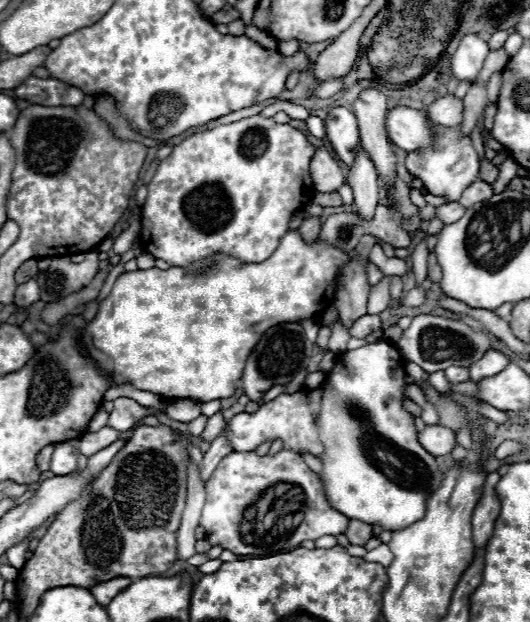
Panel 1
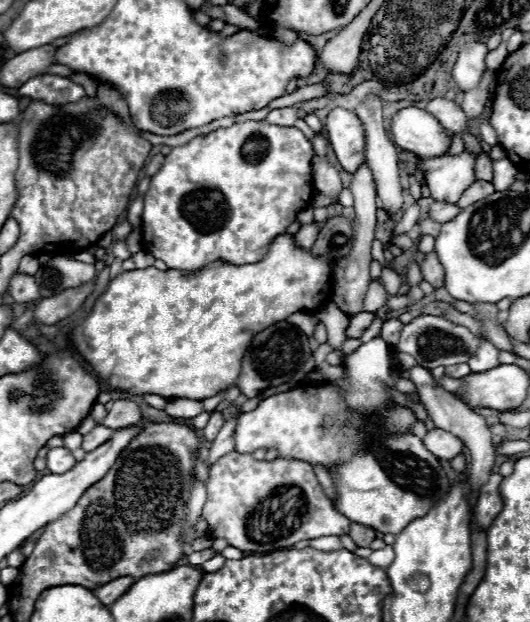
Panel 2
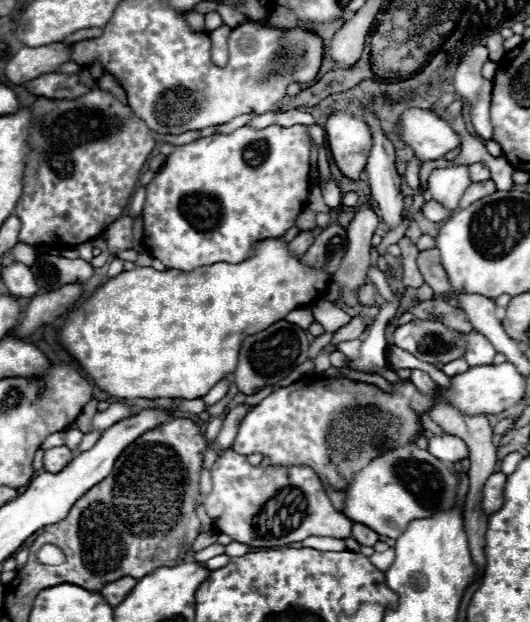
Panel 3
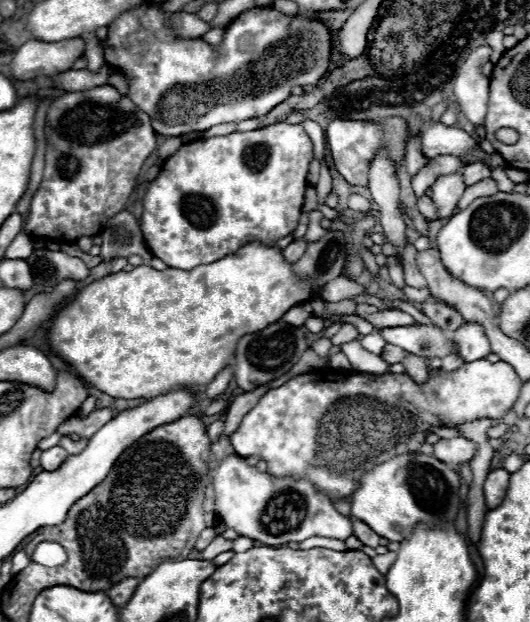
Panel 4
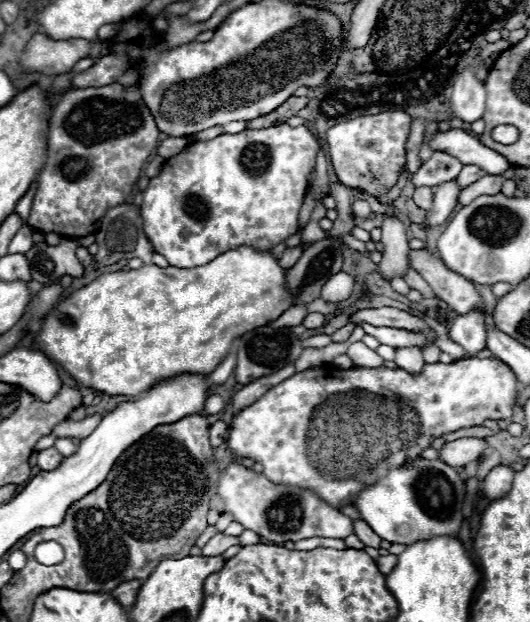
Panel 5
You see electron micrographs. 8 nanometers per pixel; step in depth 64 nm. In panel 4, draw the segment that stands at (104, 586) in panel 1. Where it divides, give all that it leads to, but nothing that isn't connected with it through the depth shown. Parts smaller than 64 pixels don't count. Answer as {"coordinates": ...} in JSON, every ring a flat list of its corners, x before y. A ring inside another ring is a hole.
{"coordinates":[[124,578,118,584,114,584,112,588,108,588,106,594,110,596,114,606,124,606,124,602,128,602,128,598,132,598,138,582,140,582,138,578]]}

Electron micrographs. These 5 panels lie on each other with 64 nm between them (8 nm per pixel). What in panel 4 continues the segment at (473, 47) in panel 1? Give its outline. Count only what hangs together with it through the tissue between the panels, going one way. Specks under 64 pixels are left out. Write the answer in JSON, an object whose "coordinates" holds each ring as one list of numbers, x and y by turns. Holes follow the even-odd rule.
{"coordinates":[[490,46,476,48,466,62,456,72,454,80,454,96,456,104,464,112,464,116,474,126,484,126,488,114,488,96,490,96,490,80,482,76,482,64,488,62,492,54]]}

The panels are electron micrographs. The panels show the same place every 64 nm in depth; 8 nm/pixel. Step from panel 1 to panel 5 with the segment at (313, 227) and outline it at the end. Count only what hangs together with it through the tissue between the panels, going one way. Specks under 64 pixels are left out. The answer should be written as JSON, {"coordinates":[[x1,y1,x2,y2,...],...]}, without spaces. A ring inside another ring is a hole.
{"coordinates":[[302,246,286,248,286,250,284,250,284,254,280,256,280,264,282,264,282,268,290,270,290,268,298,262,298,258,300,258,300,256,302,256]]}

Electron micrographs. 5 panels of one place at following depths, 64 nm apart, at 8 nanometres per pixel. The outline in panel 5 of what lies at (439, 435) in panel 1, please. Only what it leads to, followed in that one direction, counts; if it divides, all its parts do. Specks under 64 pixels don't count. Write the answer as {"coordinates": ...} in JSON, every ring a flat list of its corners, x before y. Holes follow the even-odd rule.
{"coordinates":[[458,438,454,442,446,442,442,450,438,450,438,458,442,462,448,462,452,468,460,468,476,462,486,448,488,444,482,438]]}

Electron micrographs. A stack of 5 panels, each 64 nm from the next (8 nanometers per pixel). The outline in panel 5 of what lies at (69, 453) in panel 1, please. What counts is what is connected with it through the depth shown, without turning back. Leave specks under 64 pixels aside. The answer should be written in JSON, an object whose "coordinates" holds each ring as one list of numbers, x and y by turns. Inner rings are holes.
{"coordinates":[[48,448,48,450,40,450,38,452,38,468,40,470,50,472,50,470,58,468,62,460,64,460,64,456,56,448]]}

